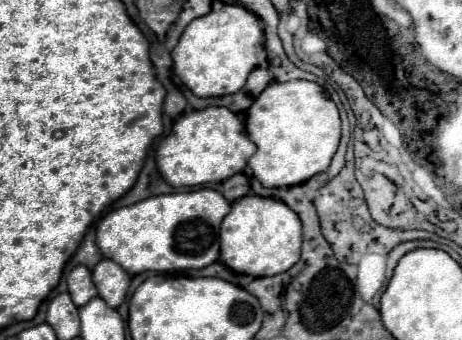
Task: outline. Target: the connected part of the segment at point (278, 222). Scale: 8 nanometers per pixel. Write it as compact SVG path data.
M259 195L237 199L231 213L223 219L219 231L219 261L235 273L253 277L271 277L291 269L301 255L301 223L295 211L283 201Z

